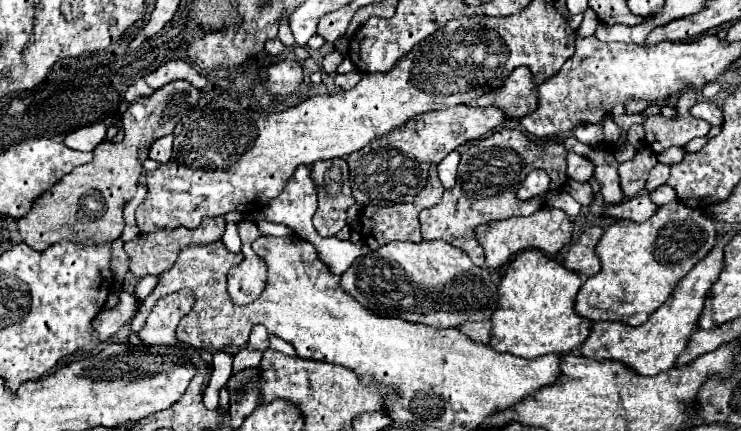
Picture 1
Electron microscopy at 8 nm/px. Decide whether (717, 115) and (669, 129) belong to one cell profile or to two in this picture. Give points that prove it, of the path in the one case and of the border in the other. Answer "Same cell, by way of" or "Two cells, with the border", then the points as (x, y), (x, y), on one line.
Two cells, with the border (697, 103), (690, 109), (691, 116), (694, 116), (695, 118), (702, 118), (703, 120), (709, 122), (711, 126), (713, 126)

